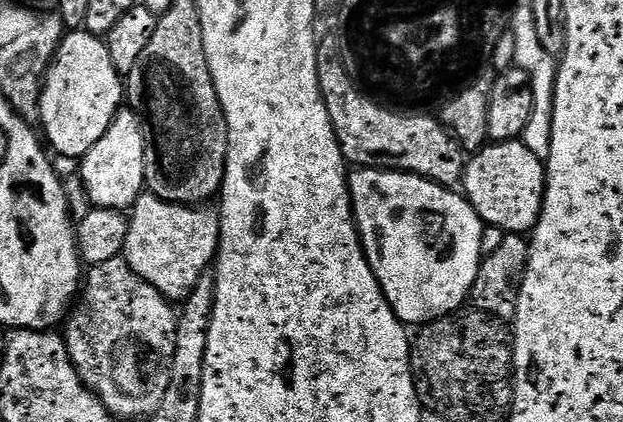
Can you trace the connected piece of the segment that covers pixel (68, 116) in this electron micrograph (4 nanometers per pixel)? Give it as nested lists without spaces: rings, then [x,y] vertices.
[[[84,31],[66,32],[61,38],[61,46],[57,48],[57,55],[53,59],[53,64],[49,66],[49,72],[45,74],[41,86],[39,122],[41,121],[42,127],[45,128],[43,137],[48,148],[61,157],[74,159],[84,157],[87,151],[91,151],[91,147],[95,147],[95,143],[99,143],[99,139],[103,139],[122,105],[123,77],[115,71],[115,65],[111,63],[108,44],[102,38],[93,37]]]

